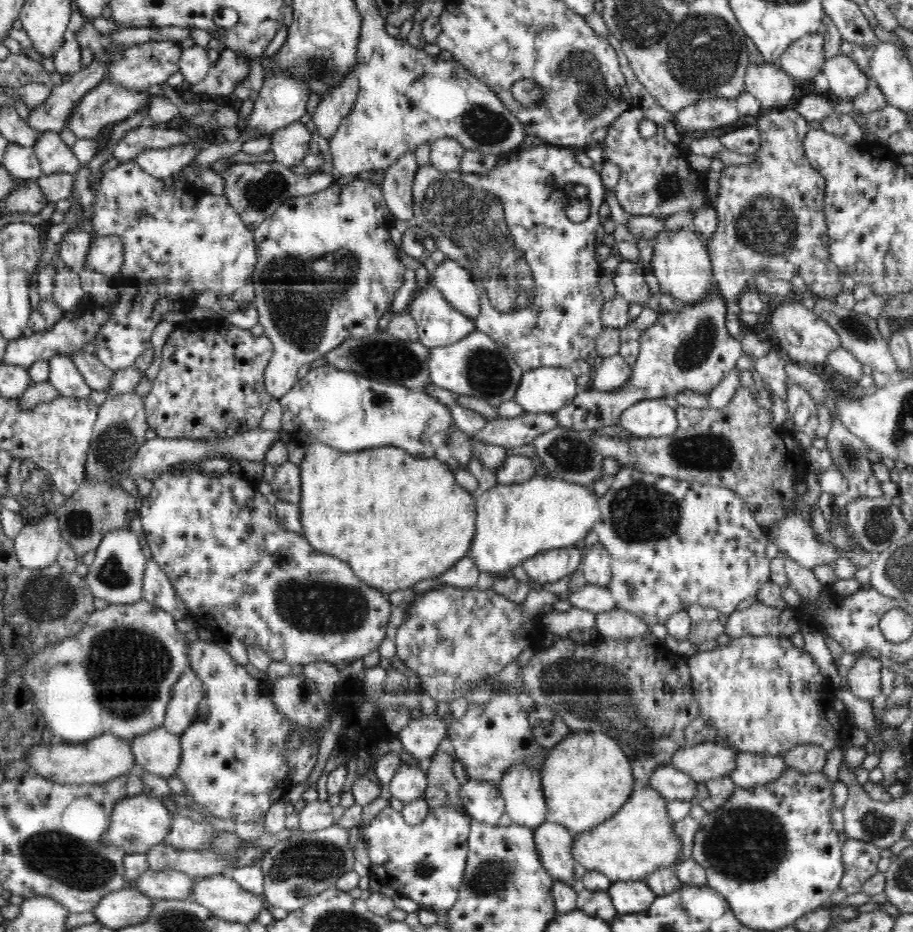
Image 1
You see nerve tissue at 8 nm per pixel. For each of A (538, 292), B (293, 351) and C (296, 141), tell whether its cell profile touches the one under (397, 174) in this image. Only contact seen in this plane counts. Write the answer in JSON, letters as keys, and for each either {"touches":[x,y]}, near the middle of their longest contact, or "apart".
{"A":{"touches":[412,193]},"B":{"touches":[384,199]},"C":"apart"}

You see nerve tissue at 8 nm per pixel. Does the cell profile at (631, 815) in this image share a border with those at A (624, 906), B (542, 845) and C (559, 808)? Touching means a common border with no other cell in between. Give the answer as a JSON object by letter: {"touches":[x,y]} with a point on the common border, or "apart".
{"A":{"touches":[628,880]},"B":{"touches":[571,848]},"C":{"touches":[613,814]}}

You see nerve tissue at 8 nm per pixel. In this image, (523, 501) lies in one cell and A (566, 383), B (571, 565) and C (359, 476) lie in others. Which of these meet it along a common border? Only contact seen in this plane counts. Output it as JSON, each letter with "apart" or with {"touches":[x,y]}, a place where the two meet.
{"A":"apart","B":{"touches":[547,550]},"C":{"touches":[475,526]}}

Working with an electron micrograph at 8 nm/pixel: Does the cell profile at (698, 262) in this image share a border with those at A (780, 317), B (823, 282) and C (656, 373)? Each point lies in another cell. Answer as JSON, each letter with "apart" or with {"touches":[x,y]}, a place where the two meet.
{"A":"apart","B":{"touches":[710,262]},"C":{"touches":[704,298]}}

